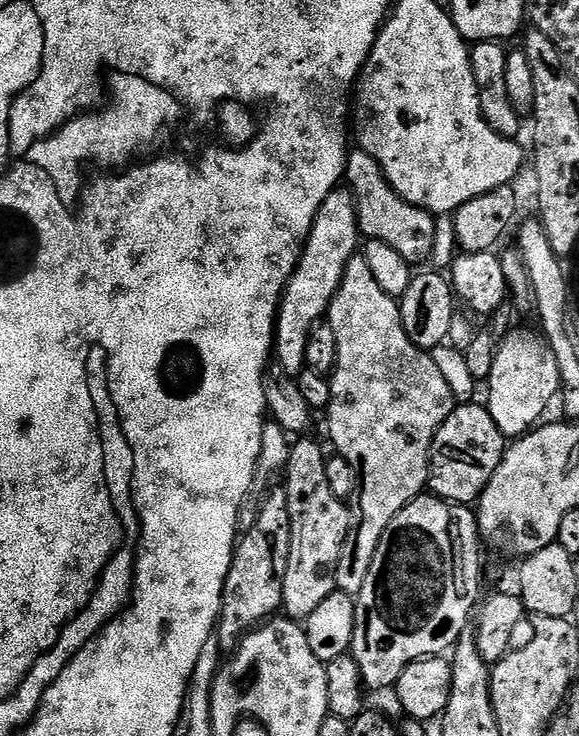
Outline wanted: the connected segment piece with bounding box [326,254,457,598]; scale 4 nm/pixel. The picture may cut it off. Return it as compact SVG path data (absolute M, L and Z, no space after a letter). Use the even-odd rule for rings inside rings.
M357 254L349 262L340 291L328 309L326 322L334 330L334 338L338 342L336 366L330 373L332 397L326 409L328 436L337 454L352 467L360 483L360 493L356 496L360 525L349 527L346 534L346 542L338 558L336 586L339 591L355 598L366 583L366 574L370 574L370 566L378 551L378 542L382 542L382 534L386 534L386 526L390 526L400 511L427 489L432 443L442 422L446 422L455 410L457 401L431 355L410 342L400 317L399 303L388 296L378 282L374 282L374 274L370 266L366 266L363 255Z

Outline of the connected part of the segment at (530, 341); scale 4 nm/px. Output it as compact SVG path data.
M514 330L495 350L490 377L486 381L486 407L506 438L527 435L540 421L546 406L560 391L560 371L554 352L539 334Z

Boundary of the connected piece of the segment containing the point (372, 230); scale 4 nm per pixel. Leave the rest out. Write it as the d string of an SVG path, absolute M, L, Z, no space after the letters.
M359 150L349 151L344 180L356 199L358 226L365 241L386 242L386 246L398 250L398 254L402 254L402 258L406 258L406 262L413 266L419 266L431 254L432 247L436 244L437 217L402 199L384 177L384 171L378 166L378 162L370 158L370 154Z

